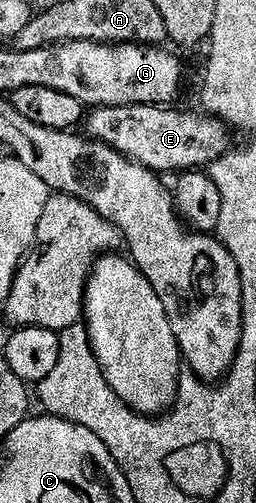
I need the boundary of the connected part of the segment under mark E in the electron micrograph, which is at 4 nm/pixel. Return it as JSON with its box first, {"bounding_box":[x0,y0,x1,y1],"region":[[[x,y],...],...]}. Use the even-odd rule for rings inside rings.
{"bounding_box":[87,105,231,175],"region":[[[102,105],[88,114],[87,133],[94,141],[102,141],[104,145],[138,161],[158,175],[200,170],[212,165],[231,148],[231,130],[218,117],[208,116],[201,111],[184,113],[181,109],[173,108],[177,107]]]}

